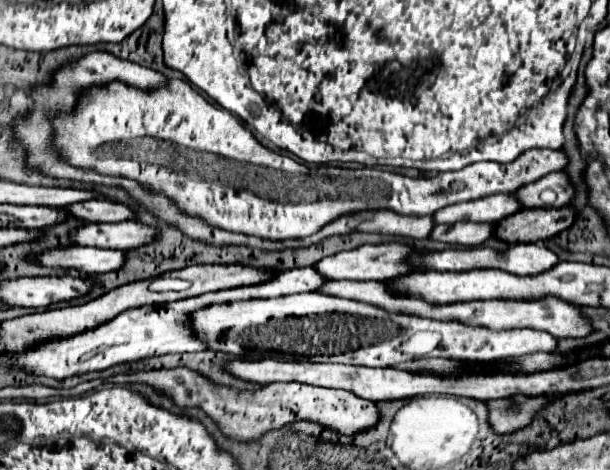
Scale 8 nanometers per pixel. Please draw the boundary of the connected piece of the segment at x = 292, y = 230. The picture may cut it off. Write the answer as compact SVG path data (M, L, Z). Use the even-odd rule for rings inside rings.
M168 80L168 86L156 92L142 92L136 88L128 88L120 82L110 82L104 88L94 88L82 94L74 116L66 114L54 120L54 130L54 148L72 166L94 168L100 174L108 176L132 178L148 186L150 190L164 192L184 212L206 218L206 222L210 222L210 226L214 228L242 232L266 240L304 238L318 232L324 224L332 222L334 218L360 210L390 208L400 214L426 216L450 204L468 202L500 192L516 192L518 188L532 184L550 172L560 172L568 166L568 156L564 154L564 150L530 150L510 164L474 162L458 172L442 172L434 178L406 178L376 168L308 168L292 160L290 156L282 156L264 148L250 134L250 130L246 130L230 112L210 106L184 80Z

